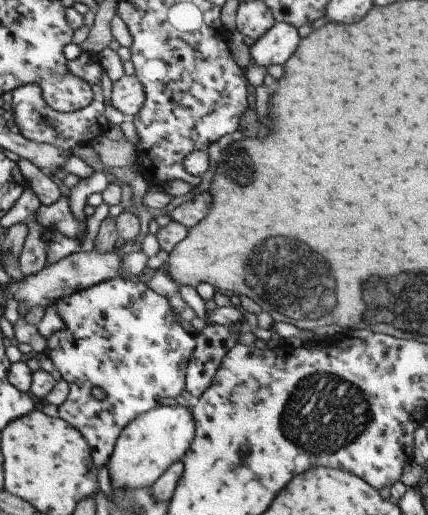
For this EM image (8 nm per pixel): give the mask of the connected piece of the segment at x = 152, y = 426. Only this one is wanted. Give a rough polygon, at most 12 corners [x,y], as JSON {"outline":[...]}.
{"outline":[[194,412],[130,422],[108,464],[117,491],[149,489],[183,460]]}

